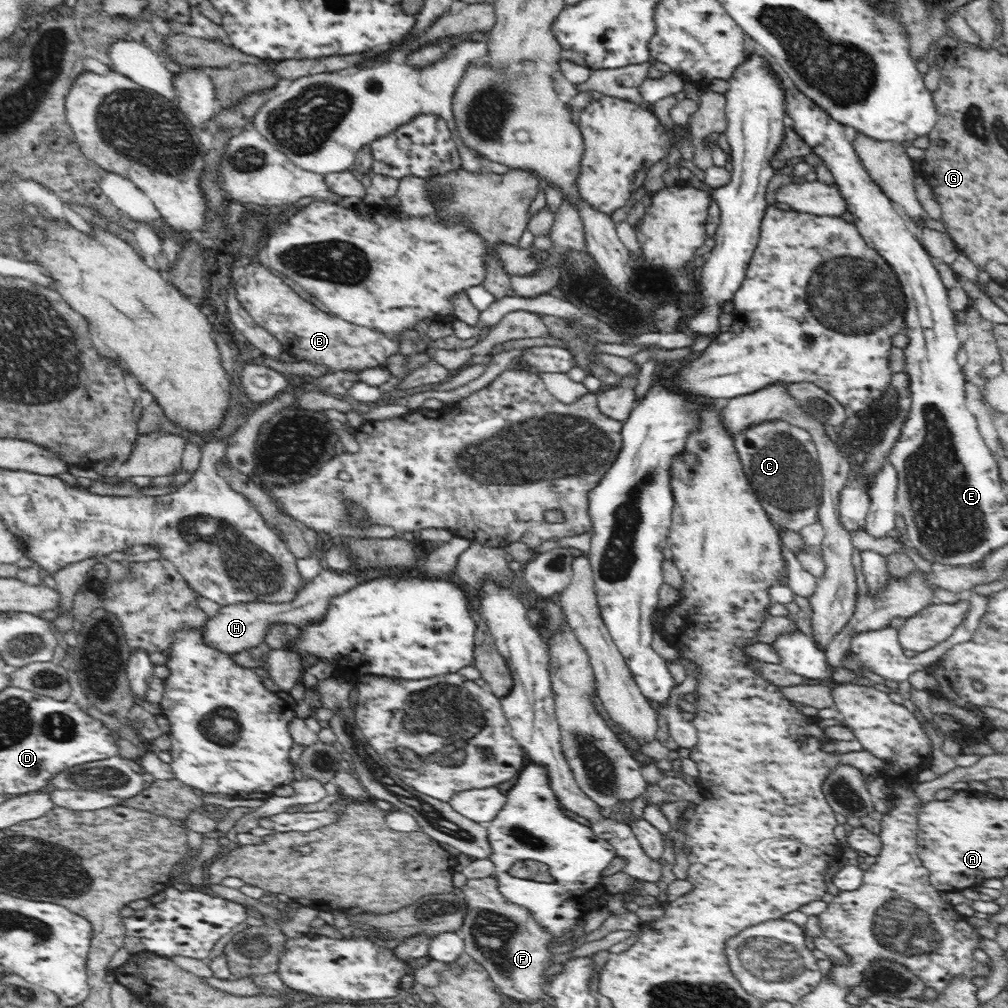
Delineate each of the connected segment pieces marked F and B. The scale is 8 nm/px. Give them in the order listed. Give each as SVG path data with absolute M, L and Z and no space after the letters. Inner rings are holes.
M494 877L468 879L460 889L468 905L464 923L457 931L466 944L465 954L487 970L495 988L506 996L520 1002L544 1000L547 1006L552 1005L554 999L546 993L550 980L544 977L544 969L552 965L550 944L557 936L544 931L526 908L509 902L498 891L498 879Z
M258 260L239 272L234 284L237 301L254 322L265 328L290 356L325 366L330 373L338 370L383 370L392 354L399 354L400 342L382 331L352 324L332 313L322 312L302 299L282 279Z

